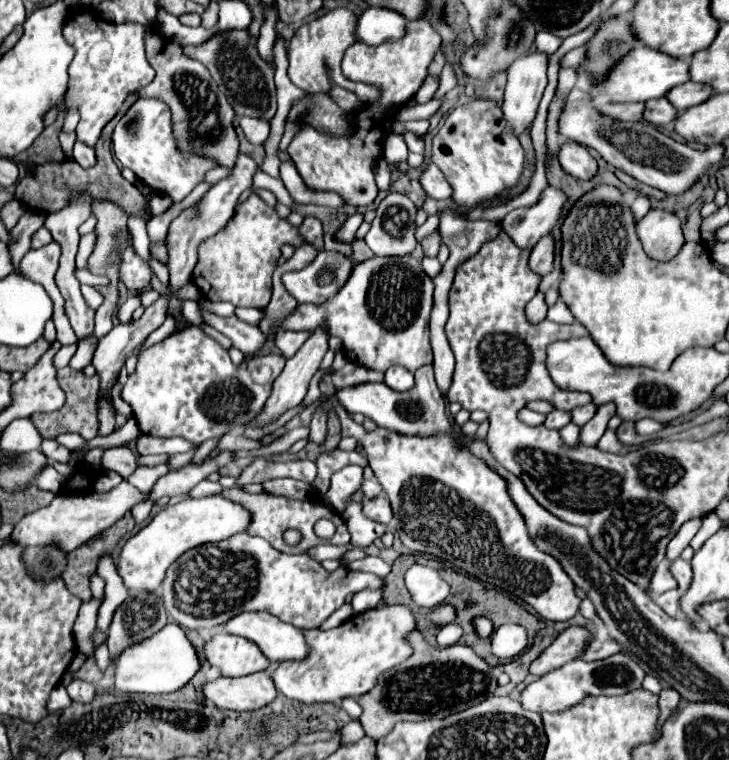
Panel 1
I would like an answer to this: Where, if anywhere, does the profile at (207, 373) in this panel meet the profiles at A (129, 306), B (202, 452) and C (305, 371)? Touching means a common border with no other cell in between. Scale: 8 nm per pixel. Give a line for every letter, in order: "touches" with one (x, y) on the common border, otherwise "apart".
A: apart
B: touches (209, 438)
C: touches (270, 393)

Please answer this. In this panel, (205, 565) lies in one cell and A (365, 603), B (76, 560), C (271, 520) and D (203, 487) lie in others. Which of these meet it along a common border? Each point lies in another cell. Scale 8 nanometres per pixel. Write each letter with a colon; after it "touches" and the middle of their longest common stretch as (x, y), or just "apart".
A: touches (367, 589)
B: apart
C: touches (273, 546)
D: apart

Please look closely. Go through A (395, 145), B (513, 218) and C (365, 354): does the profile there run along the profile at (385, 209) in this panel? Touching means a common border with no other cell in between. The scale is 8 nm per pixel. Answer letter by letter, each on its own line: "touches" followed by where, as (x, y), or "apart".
A: apart
B: apart
C: touches (393, 257)

